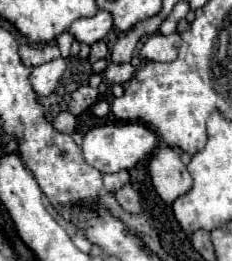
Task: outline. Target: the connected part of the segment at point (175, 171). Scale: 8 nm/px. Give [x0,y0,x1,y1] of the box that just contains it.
[149,146,193,204]

